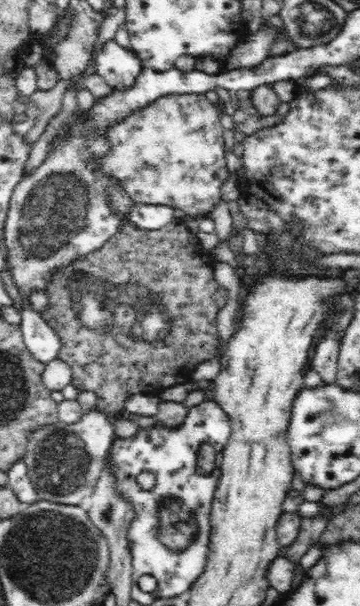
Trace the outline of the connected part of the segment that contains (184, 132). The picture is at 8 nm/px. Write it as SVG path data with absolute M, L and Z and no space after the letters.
M178 94L162 96L157 99L150 107L144 108L142 111L134 112L128 119L121 120L112 127L112 131L108 135L112 151L109 152L101 164L104 165L106 172L113 173L120 181L119 185L128 193L128 196L134 203L153 204L153 205L170 205L173 209L182 209L186 215L201 216L207 215L215 206L222 202L222 184L230 178L226 158L224 158L224 127L220 123L220 113L217 106L211 104L204 95Z

